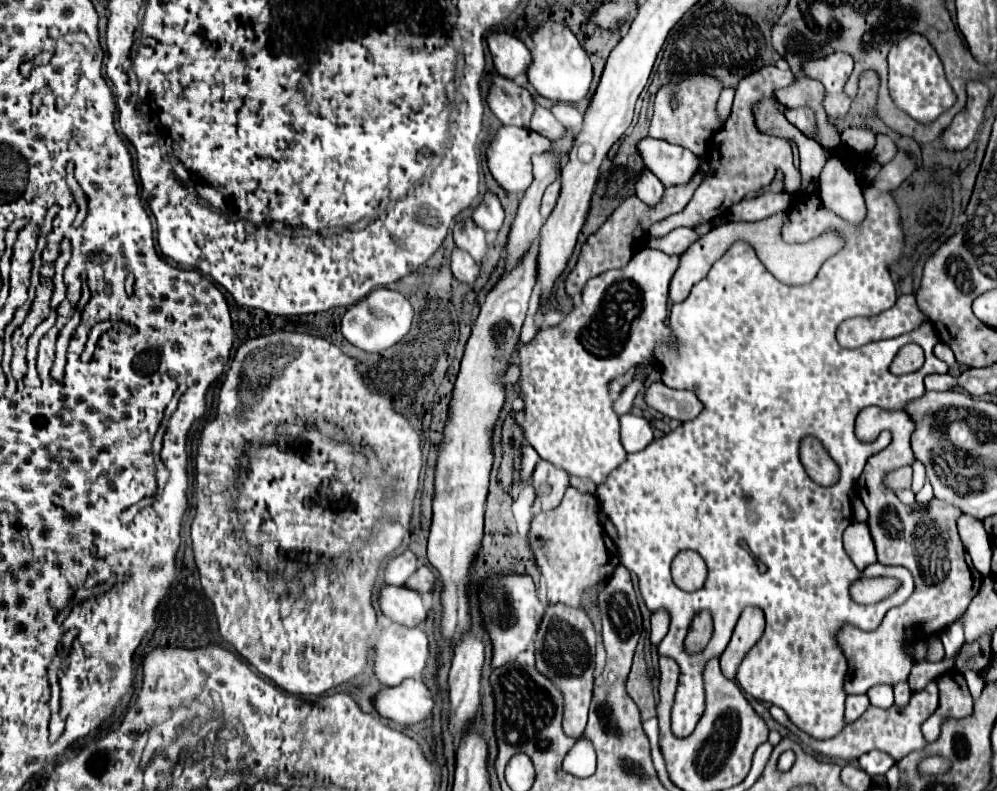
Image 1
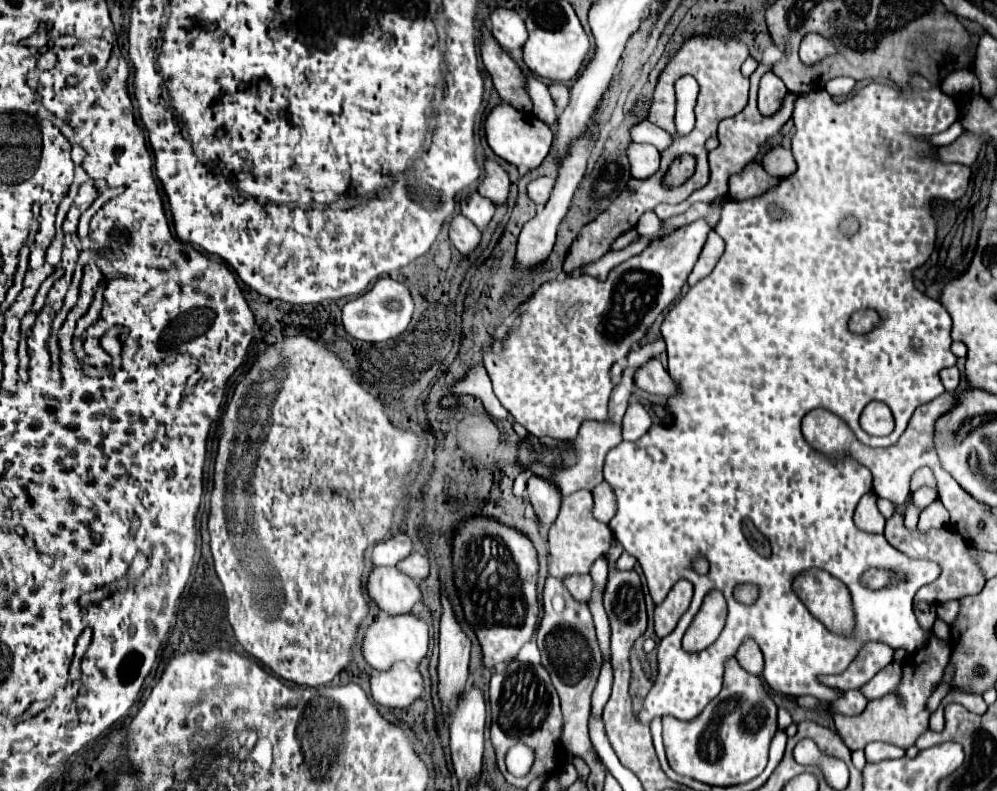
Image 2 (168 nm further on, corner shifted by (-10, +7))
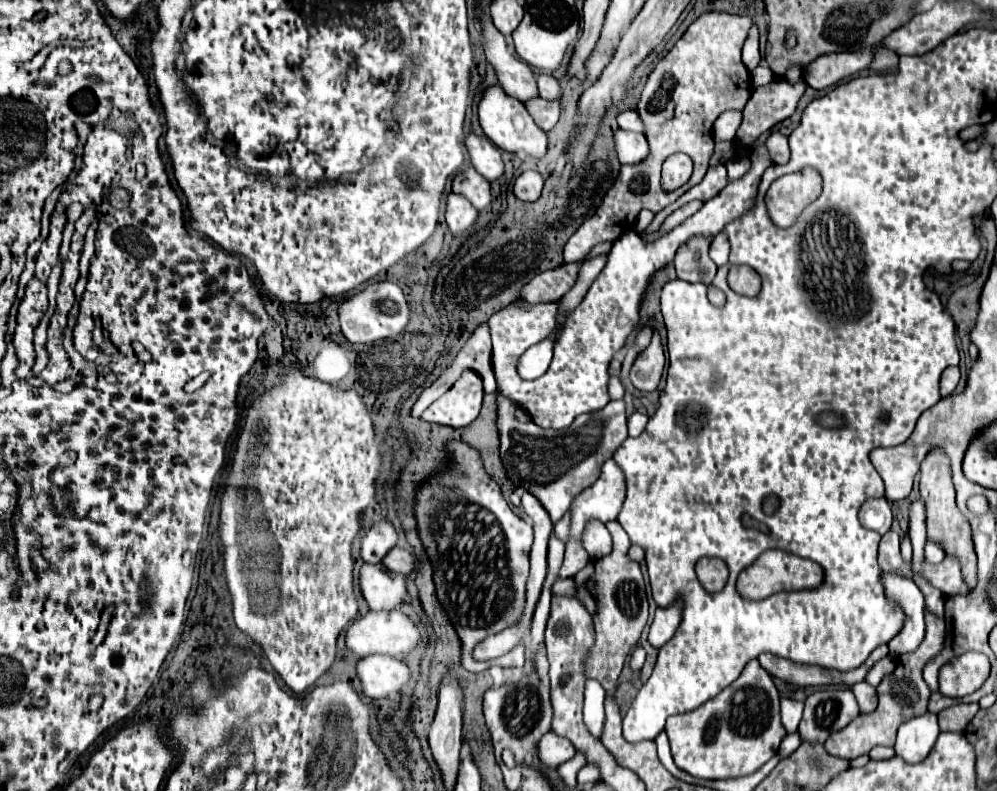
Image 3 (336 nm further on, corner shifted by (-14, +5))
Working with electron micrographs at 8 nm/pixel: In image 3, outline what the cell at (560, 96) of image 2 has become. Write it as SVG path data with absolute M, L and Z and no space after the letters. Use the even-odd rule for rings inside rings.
M547 73L537 75L537 89L539 89L539 97L543 97L543 99L557 99L561 95L561 87L559 87L557 79Z

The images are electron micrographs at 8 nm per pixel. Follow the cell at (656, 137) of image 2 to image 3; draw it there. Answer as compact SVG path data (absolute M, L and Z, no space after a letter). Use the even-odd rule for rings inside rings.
M633 109L621 111L617 115L617 123L619 123L619 127L623 127L627 131L639 131L639 133L643 133L643 121L639 119L637 111L633 111Z

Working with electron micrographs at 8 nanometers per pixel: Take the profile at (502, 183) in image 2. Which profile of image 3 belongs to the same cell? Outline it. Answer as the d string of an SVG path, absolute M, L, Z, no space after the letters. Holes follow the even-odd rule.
M469 133L465 137L465 147L469 151L473 167L487 179L495 181L503 175L503 161L501 161L501 149L493 145L487 137L479 137L475 133Z

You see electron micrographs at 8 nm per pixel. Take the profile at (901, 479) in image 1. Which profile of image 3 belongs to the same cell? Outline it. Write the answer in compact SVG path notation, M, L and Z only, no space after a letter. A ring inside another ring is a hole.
M941 449L931 451L923 459L919 489L921 489L921 501L925 505L925 515L927 515L927 537L941 543L941 547L945 549L947 555L953 555L953 557L959 559L965 585L969 589L975 587L977 555L975 555L975 549L973 549L969 523L967 523L967 519L963 517L963 513L959 511L959 507L955 503L955 487L953 487L953 479L951 479L951 461Z

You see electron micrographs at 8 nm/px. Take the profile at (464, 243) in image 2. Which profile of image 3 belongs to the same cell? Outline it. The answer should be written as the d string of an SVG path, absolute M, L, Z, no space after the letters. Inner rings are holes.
M449 193L447 207L445 207L445 219L447 219L451 233L457 235L457 233L471 229L471 225L477 219L477 209L467 199L463 199L463 195Z

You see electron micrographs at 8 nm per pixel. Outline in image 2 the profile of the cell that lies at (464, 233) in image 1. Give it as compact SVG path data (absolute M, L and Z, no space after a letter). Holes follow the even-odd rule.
M477 191L463 197L461 199L461 213L479 229L485 231L493 213L495 213L495 205L491 201L487 201L485 197L481 197Z

